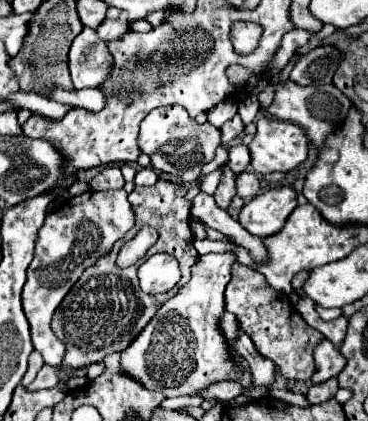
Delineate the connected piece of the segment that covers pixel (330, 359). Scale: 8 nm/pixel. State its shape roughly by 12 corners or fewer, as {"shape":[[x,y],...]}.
{"shape":[[331,341],[315,347],[317,371],[311,383],[337,377],[345,367],[345,357]]}

